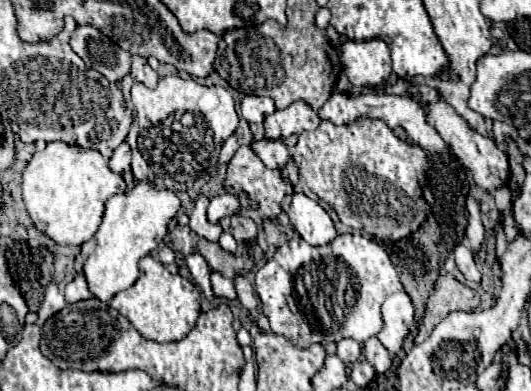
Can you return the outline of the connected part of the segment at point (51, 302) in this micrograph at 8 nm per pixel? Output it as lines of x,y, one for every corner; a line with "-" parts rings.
51,282
46,289
44,300
37,312
38,319
35,324
42,327
53,314
59,312
66,305
67,302
63,294
60,293
58,286
54,282

